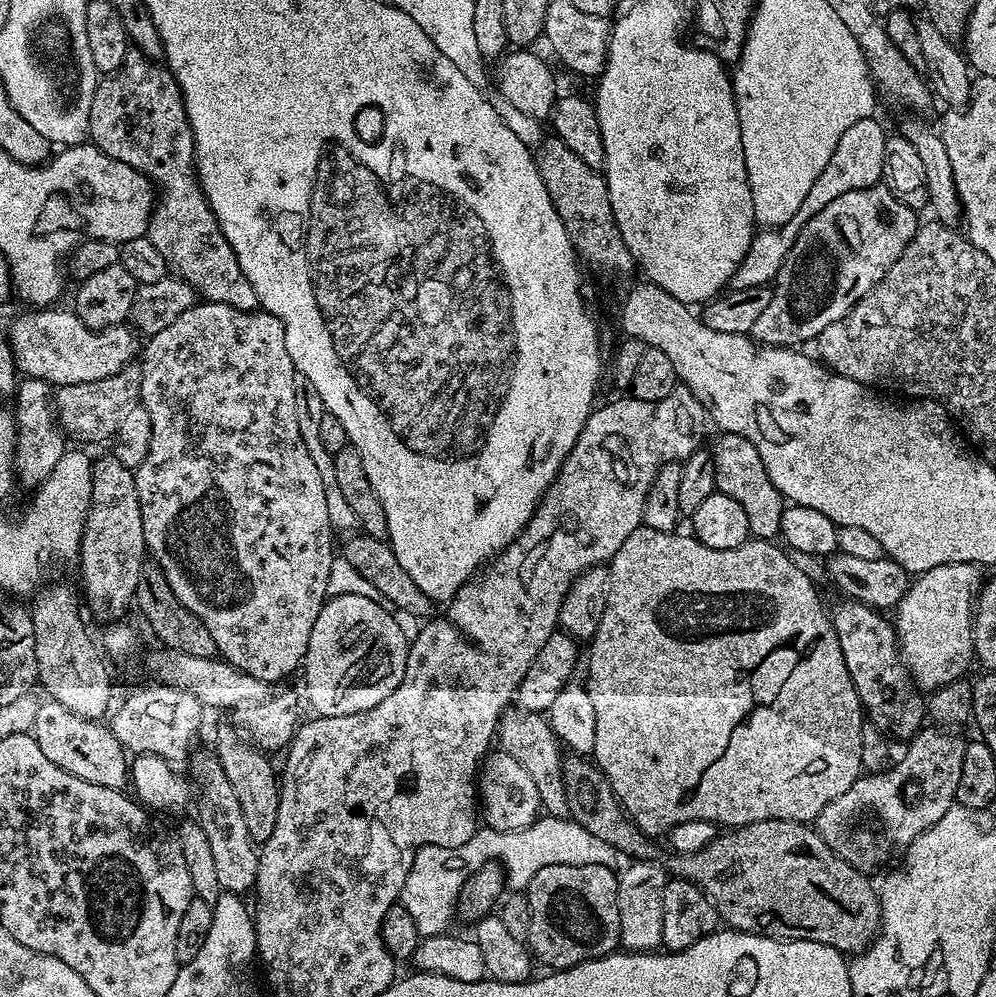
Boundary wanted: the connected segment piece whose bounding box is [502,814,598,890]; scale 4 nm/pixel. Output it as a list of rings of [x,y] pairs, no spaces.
[[[541,815],[530,826],[520,828],[518,840],[516,840],[516,870],[502,870],[503,875],[508,877],[508,883],[512,890],[527,889],[528,883],[546,866],[555,864],[595,864],[598,841],[594,834],[590,834],[580,824],[571,818],[563,816]]]

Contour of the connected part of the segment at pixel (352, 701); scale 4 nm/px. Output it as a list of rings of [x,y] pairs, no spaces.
[[[342,594],[325,600],[314,630],[310,630],[308,652],[302,665],[304,692],[309,702],[330,716],[358,714],[378,706],[380,697],[393,692],[402,682],[408,645],[393,613],[379,599]]]

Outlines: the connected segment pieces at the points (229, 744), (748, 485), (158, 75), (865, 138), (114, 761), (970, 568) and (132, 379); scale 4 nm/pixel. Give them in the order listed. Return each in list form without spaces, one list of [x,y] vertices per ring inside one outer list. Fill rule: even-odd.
[[[224,732],[221,734],[220,737],[216,740],[216,745],[214,745],[214,750],[216,754],[220,758],[220,765],[224,770],[226,770],[226,778],[230,778],[230,786],[234,786],[234,794],[238,798],[238,806],[242,806],[242,819],[246,821],[246,830],[250,834],[250,838],[253,842],[255,842],[257,845],[262,846],[268,839],[270,838],[270,834],[274,834],[274,822],[278,822],[278,802],[280,801],[280,781],[278,779],[278,772],[276,769],[276,772],[274,769],[272,769],[272,764],[267,755],[261,749],[253,746],[251,743],[243,744],[242,741],[239,740],[238,737],[235,736],[232,732]]]
[[[720,432],[717,437],[710,446],[716,475],[715,491],[734,498],[734,502],[742,506],[742,511],[746,514],[748,531],[755,539],[775,541],[780,536],[780,523],[786,501],[770,482],[770,474],[766,474],[766,466],[762,466],[762,458],[758,458],[754,442],[733,432]]]
[[[129,50],[124,65],[97,83],[88,111],[91,143],[110,158],[126,162],[144,173],[156,164],[156,156],[176,152],[176,140],[184,136],[180,124],[188,121],[184,99],[172,71],[163,63]]]
[[[865,118],[854,122],[842,138],[838,138],[838,146],[834,146],[834,154],[830,154],[830,162],[825,166],[824,172],[810,186],[810,194],[802,202],[802,206],[786,223],[779,225],[778,230],[760,230],[755,233],[750,242],[750,250],[746,250],[746,258],[736,268],[731,283],[738,288],[749,288],[759,284],[767,285],[775,281],[782,265],[787,261],[796,235],[804,228],[810,217],[818,214],[822,206],[834,202],[842,194],[859,188],[875,188],[881,183],[884,176],[884,142],[886,131],[876,118]]]
[[[48,698],[41,703],[37,712],[34,735],[38,746],[42,746],[42,754],[46,754],[54,766],[62,766],[62,770],[98,786],[123,789],[129,783],[129,757],[107,723],[82,718]]]
[[[943,564],[934,566],[934,570],[919,573],[909,583],[906,594],[900,599],[894,609],[894,627],[896,642],[900,649],[900,659],[908,668],[908,674],[913,685],[925,688],[928,694],[950,682],[961,679],[971,664],[974,664],[972,651],[972,617],[974,601],[978,595],[979,576],[975,564]]]
[[[127,364],[122,371],[96,382],[61,384],[55,389],[54,403],[60,427],[69,437],[88,444],[111,441],[120,425],[120,417],[129,404],[137,403],[140,395],[140,365]]]

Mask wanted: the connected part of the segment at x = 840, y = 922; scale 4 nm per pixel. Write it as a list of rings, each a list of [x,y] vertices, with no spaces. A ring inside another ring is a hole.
[[[763,820],[762,822],[750,822],[749,824],[745,824],[743,828],[737,828],[735,830],[725,831],[725,836],[723,834],[717,834],[712,841],[710,841],[705,848],[702,850],[698,850],[694,854],[686,854],[685,856],[681,856],[679,854],[669,855],[669,860],[666,860],[666,868],[669,873],[673,877],[689,880],[692,884],[696,884],[701,888],[702,891],[708,896],[708,900],[711,904],[716,908],[716,915],[719,917],[721,921],[724,920],[729,929],[732,930],[743,930],[745,932],[755,932],[757,934],[768,934],[771,933],[773,937],[779,938],[781,940],[809,940],[810,942],[822,942],[826,946],[830,946],[831,948],[836,948],[841,954],[859,954],[864,951],[865,948],[868,947],[869,944],[872,943],[876,938],[876,933],[880,930],[880,898],[877,892],[877,889],[874,887],[872,889],[872,884],[867,880],[865,873],[861,871],[861,869],[854,867],[852,864],[848,864],[841,858],[840,855],[837,854],[834,850],[830,850],[830,846],[820,837],[820,833],[816,831],[815,827],[809,826],[807,823],[798,821],[798,820]]]

